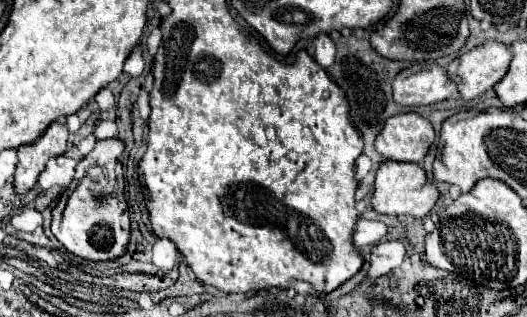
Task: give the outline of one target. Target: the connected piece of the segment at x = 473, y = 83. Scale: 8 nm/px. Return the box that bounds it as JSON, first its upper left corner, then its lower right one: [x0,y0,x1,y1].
[448,41,510,99]

